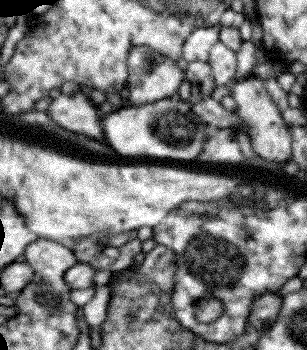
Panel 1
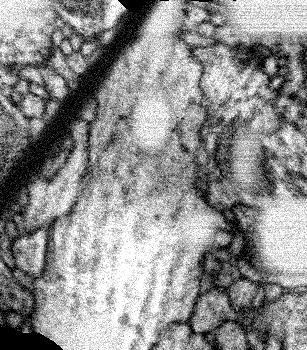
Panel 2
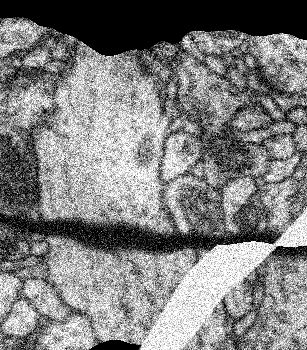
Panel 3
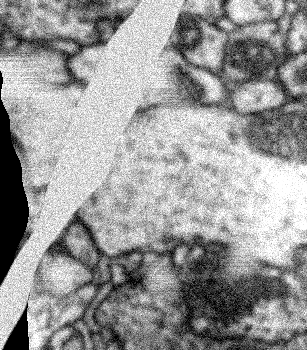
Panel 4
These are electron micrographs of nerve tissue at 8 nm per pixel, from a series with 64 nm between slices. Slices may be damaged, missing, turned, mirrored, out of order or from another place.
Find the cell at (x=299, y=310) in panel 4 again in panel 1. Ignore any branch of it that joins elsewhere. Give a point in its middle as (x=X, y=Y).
(x=230, y=249)

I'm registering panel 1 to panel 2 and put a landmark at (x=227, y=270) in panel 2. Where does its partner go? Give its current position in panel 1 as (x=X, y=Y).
(x=95, y=260)

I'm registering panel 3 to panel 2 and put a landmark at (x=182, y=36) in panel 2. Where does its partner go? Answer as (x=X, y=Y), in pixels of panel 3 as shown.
(x=81, y=68)

